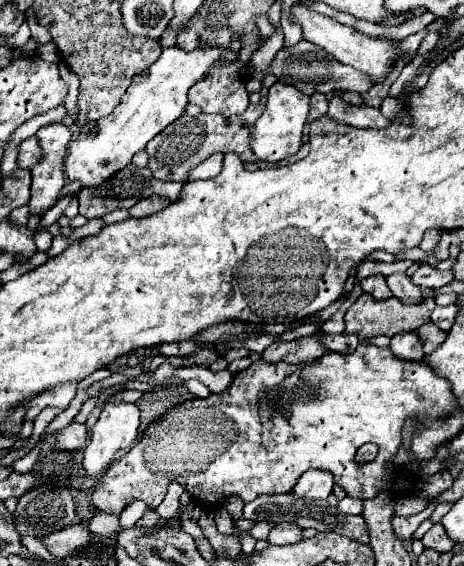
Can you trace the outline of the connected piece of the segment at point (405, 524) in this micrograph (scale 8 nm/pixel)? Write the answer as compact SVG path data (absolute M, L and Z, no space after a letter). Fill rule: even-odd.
M432 502L433 503L430 503L424 511L416 515L410 517L393 517L392 526L398 538L401 540L408 540L412 537L412 534L420 526L422 521L428 519L432 514L432 511L434 511L438 505L437 502Z

